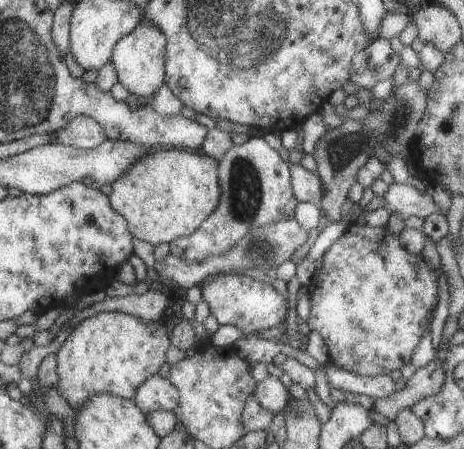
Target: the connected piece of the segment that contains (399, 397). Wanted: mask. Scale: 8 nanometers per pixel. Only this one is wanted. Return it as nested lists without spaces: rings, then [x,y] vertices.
[[[435,359],[431,360],[424,367],[417,369],[402,391],[397,391],[388,399],[379,398],[375,401],[373,409],[393,422],[400,411],[412,408],[423,398],[439,393],[445,379],[443,363]]]

